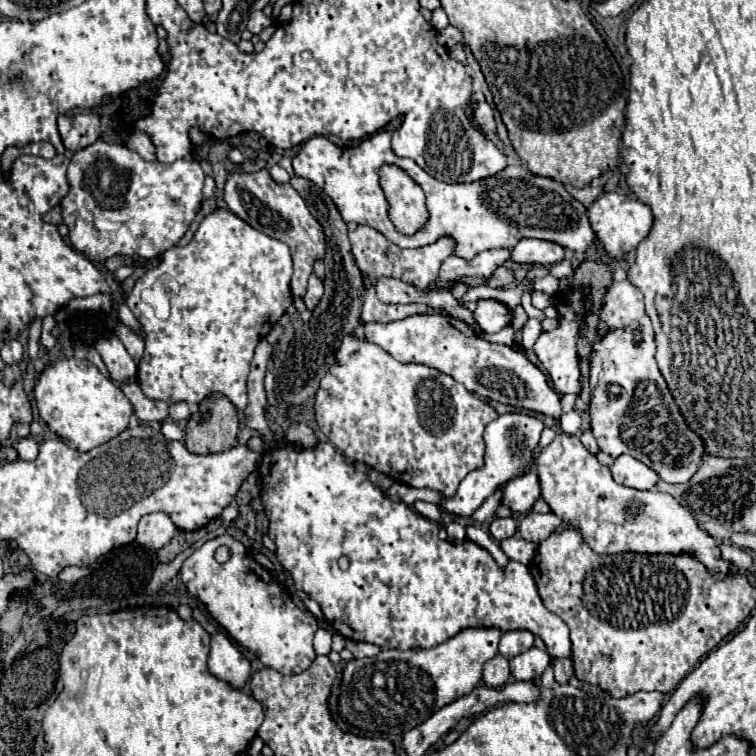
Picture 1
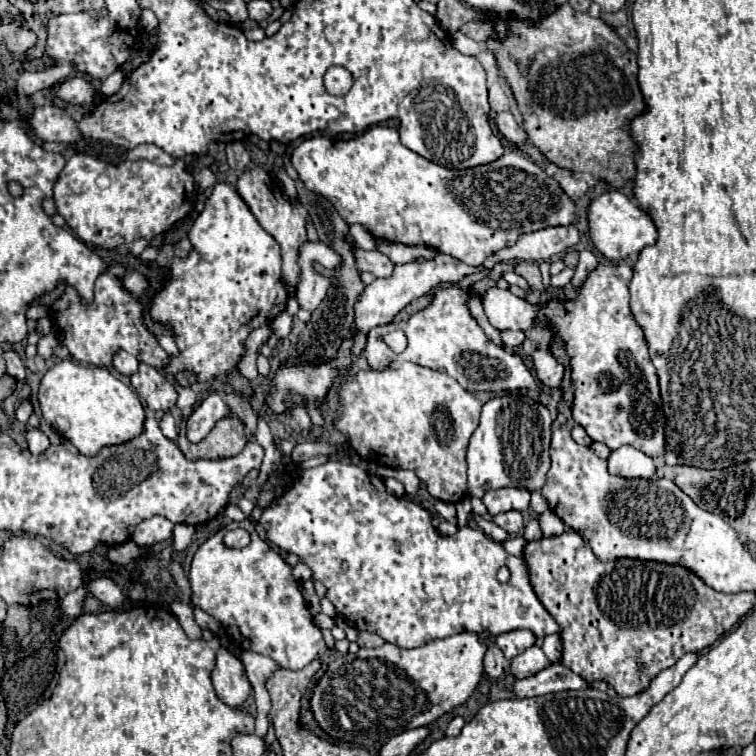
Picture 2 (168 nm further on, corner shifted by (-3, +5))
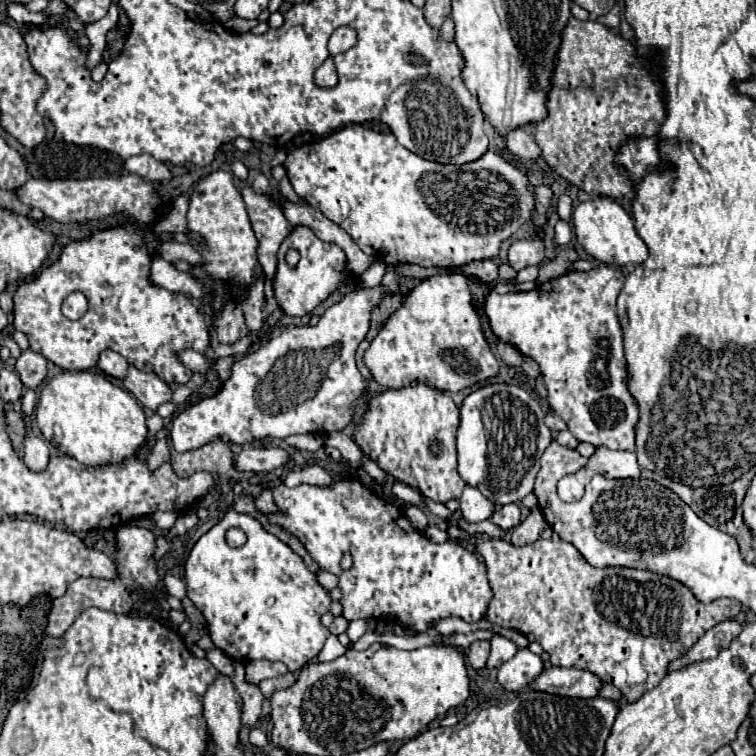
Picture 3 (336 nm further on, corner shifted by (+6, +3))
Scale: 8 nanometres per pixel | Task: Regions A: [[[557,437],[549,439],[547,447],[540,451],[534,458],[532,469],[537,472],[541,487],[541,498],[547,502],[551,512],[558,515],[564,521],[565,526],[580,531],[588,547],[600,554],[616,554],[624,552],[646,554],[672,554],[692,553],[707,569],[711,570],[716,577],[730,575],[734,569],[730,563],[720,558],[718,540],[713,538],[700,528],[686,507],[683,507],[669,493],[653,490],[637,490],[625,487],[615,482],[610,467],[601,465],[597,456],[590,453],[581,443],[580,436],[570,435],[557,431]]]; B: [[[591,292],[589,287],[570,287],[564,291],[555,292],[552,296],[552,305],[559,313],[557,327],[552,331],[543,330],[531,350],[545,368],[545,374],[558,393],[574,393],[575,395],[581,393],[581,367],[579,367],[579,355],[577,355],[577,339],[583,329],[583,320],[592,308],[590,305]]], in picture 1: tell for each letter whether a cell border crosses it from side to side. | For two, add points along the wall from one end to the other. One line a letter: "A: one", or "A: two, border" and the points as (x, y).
A: one
B: one

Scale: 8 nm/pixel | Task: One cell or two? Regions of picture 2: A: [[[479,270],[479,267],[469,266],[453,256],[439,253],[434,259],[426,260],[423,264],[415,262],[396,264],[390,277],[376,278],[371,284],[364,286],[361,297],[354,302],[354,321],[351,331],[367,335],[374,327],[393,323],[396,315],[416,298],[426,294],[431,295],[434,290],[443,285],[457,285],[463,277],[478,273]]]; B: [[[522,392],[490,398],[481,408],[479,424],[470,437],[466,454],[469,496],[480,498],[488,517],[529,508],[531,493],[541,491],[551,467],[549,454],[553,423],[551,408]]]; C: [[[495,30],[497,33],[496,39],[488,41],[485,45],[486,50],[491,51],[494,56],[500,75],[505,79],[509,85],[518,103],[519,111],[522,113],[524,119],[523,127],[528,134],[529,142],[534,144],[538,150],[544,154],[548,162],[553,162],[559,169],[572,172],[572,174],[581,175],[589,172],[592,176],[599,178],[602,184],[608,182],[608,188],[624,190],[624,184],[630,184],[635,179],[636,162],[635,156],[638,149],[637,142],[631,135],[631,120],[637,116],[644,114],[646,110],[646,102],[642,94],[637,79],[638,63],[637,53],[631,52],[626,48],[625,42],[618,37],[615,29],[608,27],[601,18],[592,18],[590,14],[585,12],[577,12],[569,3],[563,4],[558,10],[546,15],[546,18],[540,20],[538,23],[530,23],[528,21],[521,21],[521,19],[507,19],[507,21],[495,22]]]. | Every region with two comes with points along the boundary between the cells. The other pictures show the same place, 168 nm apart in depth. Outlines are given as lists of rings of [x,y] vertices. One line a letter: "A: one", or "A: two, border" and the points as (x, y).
A: one
B: two, border (531, 492), (528, 489), (519, 487), (499, 487), (488, 489), (481, 498)
C: one

